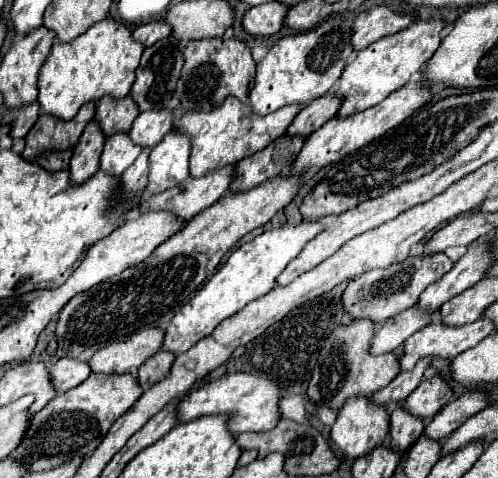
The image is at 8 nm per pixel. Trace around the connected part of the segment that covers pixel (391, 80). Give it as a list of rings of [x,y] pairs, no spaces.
[[[418,19],[410,27],[402,29],[402,33],[382,37],[382,41],[374,41],[374,45],[368,45],[366,49],[358,51],[358,57],[346,65],[338,83],[338,93],[344,97],[338,115],[346,117],[358,113],[360,109],[368,109],[384,101],[392,91],[406,85],[440,47],[442,29],[444,29],[442,19]]]

